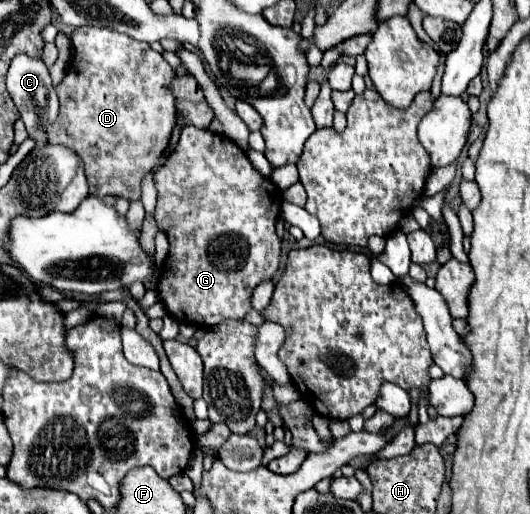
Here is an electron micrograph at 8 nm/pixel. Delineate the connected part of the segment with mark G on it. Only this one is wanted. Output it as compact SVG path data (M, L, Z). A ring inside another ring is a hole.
M192 125L182 129L180 141L168 165L154 171L154 181L158 189L154 217L158 229L166 233L170 243L156 293L168 315L172 315L178 323L198 327L214 327L224 319L242 319L250 311L250 295L254 287L266 279L272 279L278 271L280 239L274 225L282 205L280 189L250 165L246 153L238 149L234 141Z

